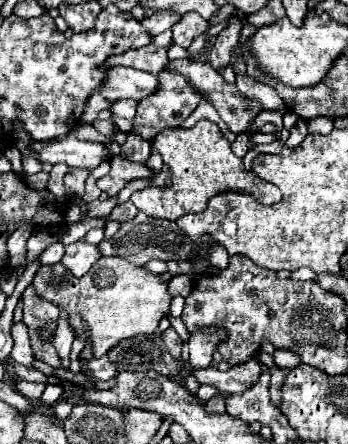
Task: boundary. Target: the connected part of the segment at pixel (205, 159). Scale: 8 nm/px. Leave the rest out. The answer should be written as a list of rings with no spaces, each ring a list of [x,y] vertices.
[[[199,120],[197,126],[189,130],[183,130],[183,128],[167,130],[153,140],[153,148],[163,156],[163,162],[171,166],[173,184],[167,190],[143,188],[131,196],[131,202],[151,218],[175,222],[185,214],[203,212],[207,208],[207,202],[213,196],[223,194],[227,190],[249,194],[265,206],[277,204],[283,198],[281,190],[275,184],[265,182],[253,172],[245,170],[243,160],[233,154],[229,140],[221,136],[219,126],[209,120]]]

